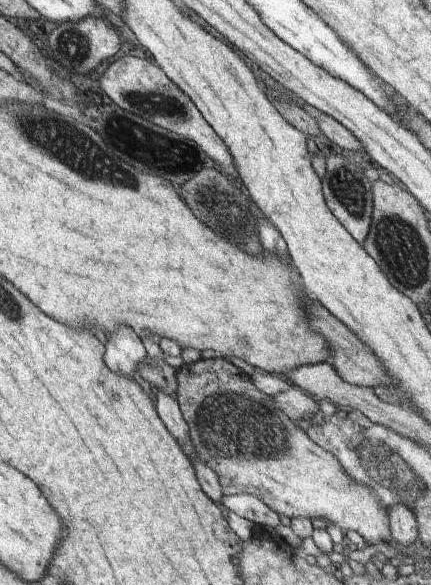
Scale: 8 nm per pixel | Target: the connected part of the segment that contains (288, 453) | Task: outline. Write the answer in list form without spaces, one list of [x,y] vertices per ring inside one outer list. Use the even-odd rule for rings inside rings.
[[[223,356],[183,364],[177,370],[177,402],[189,425],[195,445],[196,462],[204,462],[219,475],[222,494],[250,494],[261,499],[270,509],[290,518],[326,519],[343,531],[357,531],[366,544],[394,541],[389,513],[374,490],[353,482],[339,461],[321,445],[314,443],[297,423],[277,405],[272,396],[260,391],[253,381]]]

